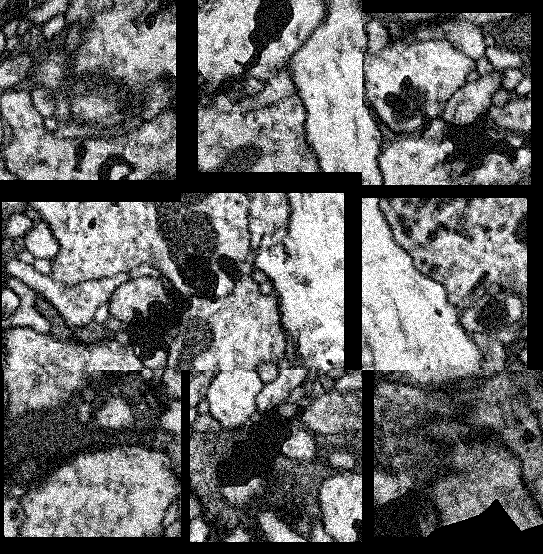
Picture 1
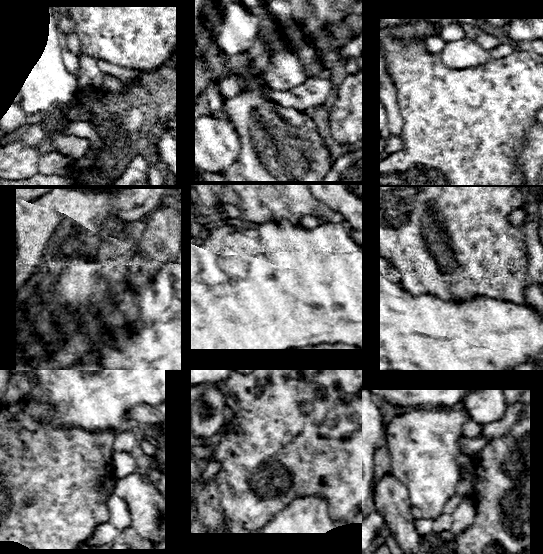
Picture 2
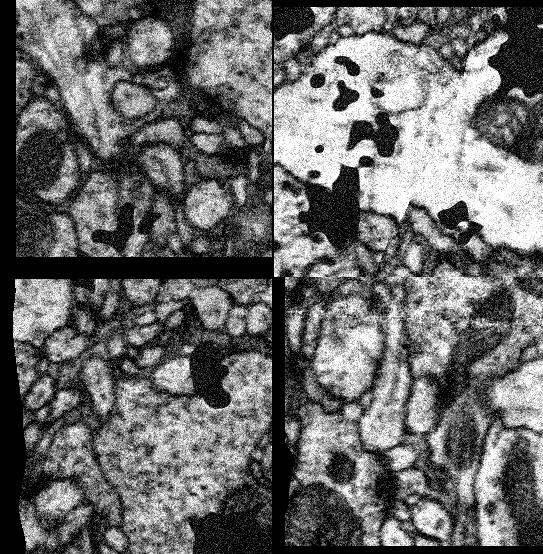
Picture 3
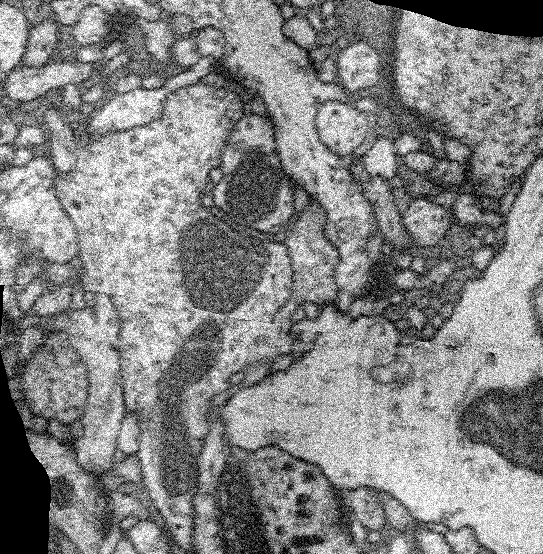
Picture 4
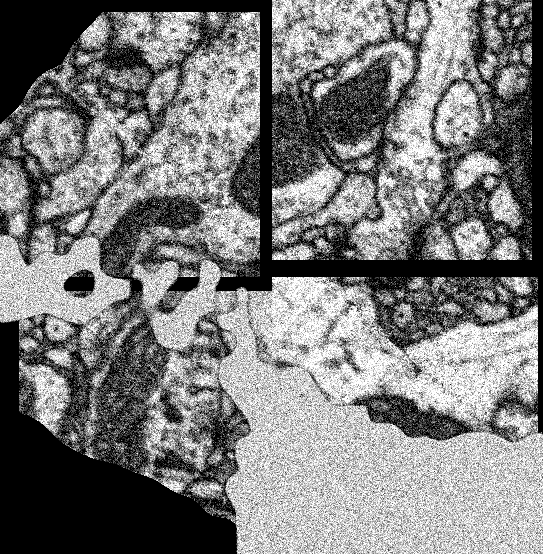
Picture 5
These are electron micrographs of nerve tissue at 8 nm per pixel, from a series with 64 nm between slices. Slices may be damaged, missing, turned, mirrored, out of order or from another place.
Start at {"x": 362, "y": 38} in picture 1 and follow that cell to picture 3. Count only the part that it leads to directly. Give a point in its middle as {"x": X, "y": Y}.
{"x": 382, "y": 427}

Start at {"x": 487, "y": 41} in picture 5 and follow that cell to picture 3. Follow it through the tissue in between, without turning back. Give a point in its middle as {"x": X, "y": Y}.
{"x": 91, "y": 3}

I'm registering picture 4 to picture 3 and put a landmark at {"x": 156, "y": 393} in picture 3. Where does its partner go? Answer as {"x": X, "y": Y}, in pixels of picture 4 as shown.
{"x": 111, "y": 125}

